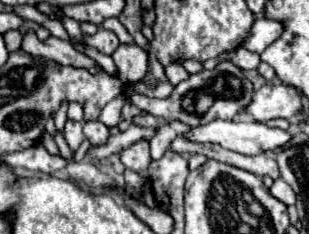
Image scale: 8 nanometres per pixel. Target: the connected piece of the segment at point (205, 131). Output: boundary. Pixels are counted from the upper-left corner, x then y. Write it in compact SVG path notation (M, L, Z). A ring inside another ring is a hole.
M213 120L205 126L191 128L187 134L193 142L215 142L227 150L257 156L259 152L277 150L291 142L291 134L281 128L269 128L263 122L233 122Z

